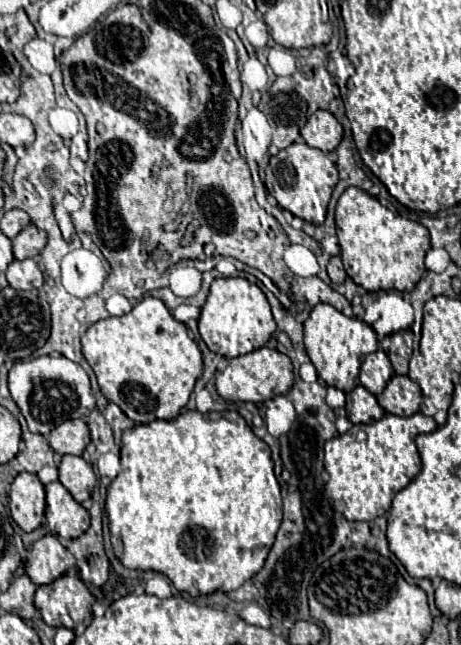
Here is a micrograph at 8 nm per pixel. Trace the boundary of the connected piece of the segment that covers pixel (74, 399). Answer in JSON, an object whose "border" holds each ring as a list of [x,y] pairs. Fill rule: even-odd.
{"border":[[[41,356],[29,362],[15,362],[9,370],[9,390],[27,420],[31,432],[47,436],[55,426],[71,418],[83,418],[95,408],[89,376],[81,366],[59,356]]]}

